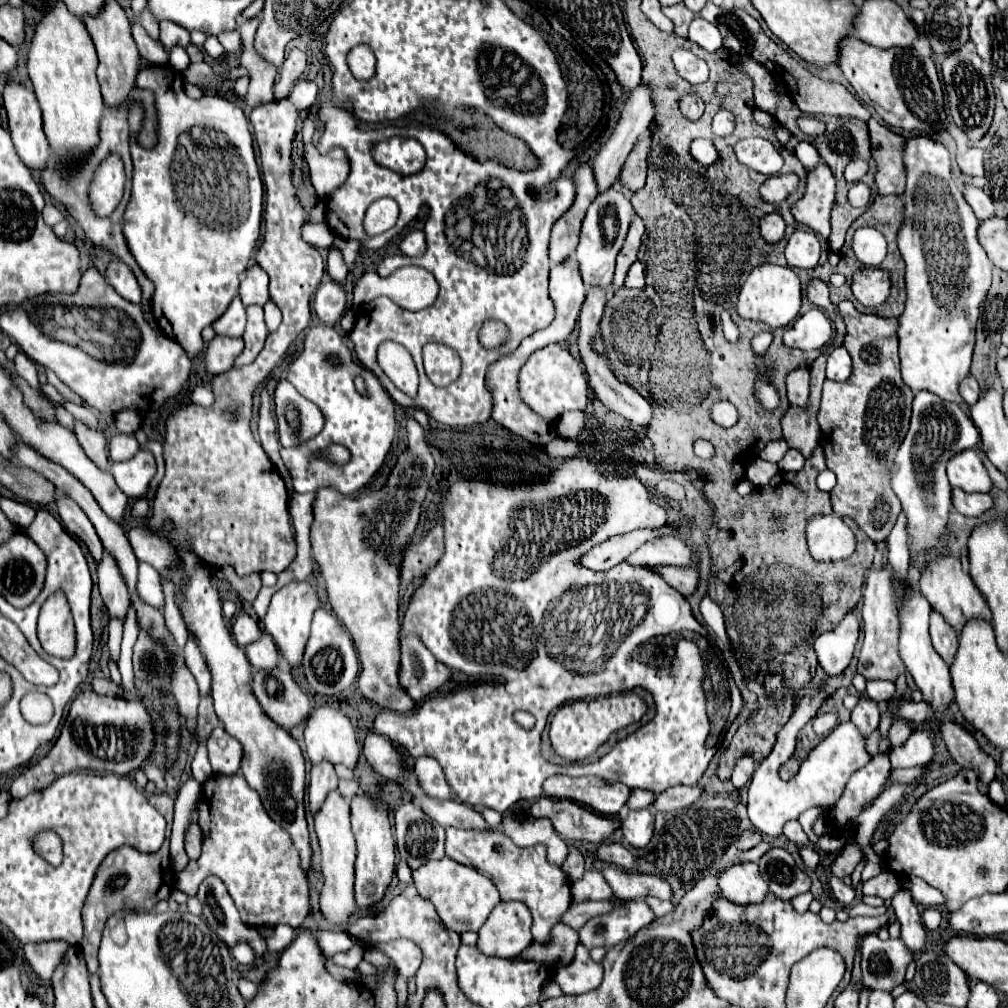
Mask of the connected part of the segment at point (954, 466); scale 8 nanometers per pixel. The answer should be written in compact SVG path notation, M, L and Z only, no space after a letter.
M972 449L960 451L958 455L954 455L948 461L946 473L948 473L948 481L952 487L960 487L968 493L974 493L974 491L988 493L992 487L986 467L982 465L982 461Z

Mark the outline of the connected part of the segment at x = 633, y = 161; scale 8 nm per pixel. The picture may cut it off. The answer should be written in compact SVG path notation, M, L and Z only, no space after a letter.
M642 139L640 143L636 143L636 147L632 149L632 153L628 155L626 163L622 165L622 171L618 175L618 181L624 185L626 191L634 193L640 187L644 187L646 181L646 157L648 157L648 147L650 147L650 139Z

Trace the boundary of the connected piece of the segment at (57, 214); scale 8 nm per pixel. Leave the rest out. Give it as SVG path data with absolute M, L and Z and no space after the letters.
M47 202L43 211L42 217L46 224L53 227L64 219L62 212L52 202Z

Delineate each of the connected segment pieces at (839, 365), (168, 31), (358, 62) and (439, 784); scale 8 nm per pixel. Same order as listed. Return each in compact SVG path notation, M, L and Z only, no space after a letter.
M844 345L832 349L832 353L828 355L826 377L836 379L836 381L844 381L850 373L852 373L852 359L848 355L848 349Z
M160 23L160 43L166 51L170 51L174 45L188 47L190 45L190 33L176 25L176 23Z
M358 45L348 52L348 65L350 65L350 71L354 73L354 77L370 79L374 75L376 59L366 45Z
M420 757L414 765L414 775L420 789L432 799L450 799L450 787L444 779L442 767L432 757Z

